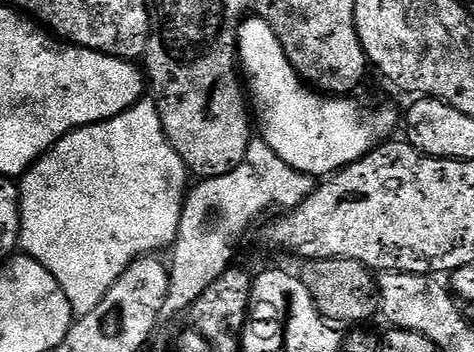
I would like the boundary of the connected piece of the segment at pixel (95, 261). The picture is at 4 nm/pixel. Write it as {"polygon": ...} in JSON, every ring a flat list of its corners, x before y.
{"polygon":[[142,100,135,103,129,110,125,110,119,116,107,119,106,122,96,122,90,126,85,126,82,130,72,130,65,138,58,140,56,146,49,151,48,155,34,162,25,171,19,182,19,193,21,195,21,240,20,249,29,257,39,260,59,280,63,292,67,292,67,300,71,304,74,315,80,316,87,312,95,312,95,308,103,296,130,265,134,259,142,256,152,255,154,252,161,252,164,248,172,247,177,240,177,229,181,224,181,210,187,197,187,167,185,161,177,155,177,150,169,142,169,137,165,135,165,125,161,119,161,112,156,101]]}

